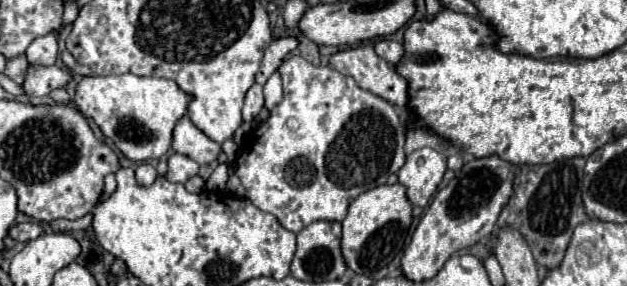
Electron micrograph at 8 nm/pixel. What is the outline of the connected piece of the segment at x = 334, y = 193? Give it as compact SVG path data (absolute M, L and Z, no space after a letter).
M293 55L279 67L283 79L283 101L271 109L271 115L261 123L249 143L243 145L235 173L247 189L247 199L261 211L279 219L279 223L293 233L299 233L313 221L343 221L349 203L361 193L387 183L387 177L397 173L405 155L405 127L399 119L397 107L385 99L363 91L355 79L331 67L313 67L301 55Z

